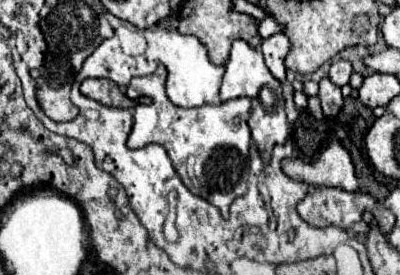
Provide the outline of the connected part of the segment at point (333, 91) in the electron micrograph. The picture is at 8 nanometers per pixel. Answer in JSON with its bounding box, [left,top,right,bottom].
[318,78,342,118]

